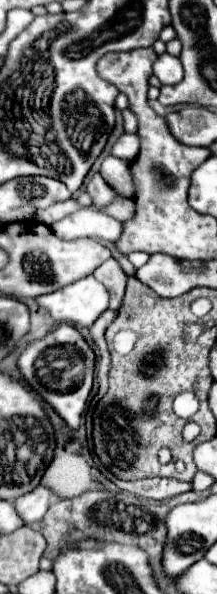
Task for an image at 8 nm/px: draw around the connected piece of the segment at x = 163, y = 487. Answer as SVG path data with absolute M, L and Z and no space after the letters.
M103 470L107 474L107 478L111 482L115 482L121 490L133 492L137 496L145 496L145 498L153 498L153 500L167 500L173 498L177 494L189 492L191 490L191 482L179 482L173 478L145 478L145 480L135 480L135 482L125 482L119 480L115 476L111 476L107 470Z

